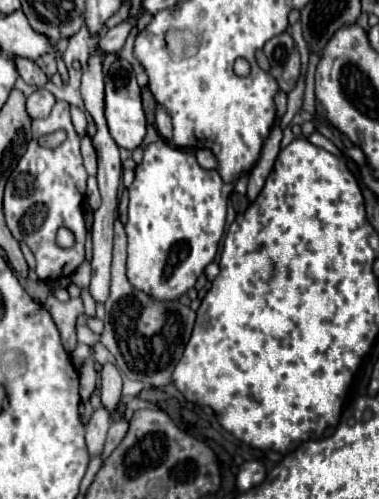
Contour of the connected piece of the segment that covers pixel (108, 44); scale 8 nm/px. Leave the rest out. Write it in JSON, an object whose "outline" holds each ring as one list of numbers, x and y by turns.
{"outline":[[129,17,125,23,121,23,121,25,109,29,107,35,101,37,99,49,101,49,103,53,117,53,117,51,123,47,123,43,125,43,129,31,131,31,135,25,137,25,137,17]]}

